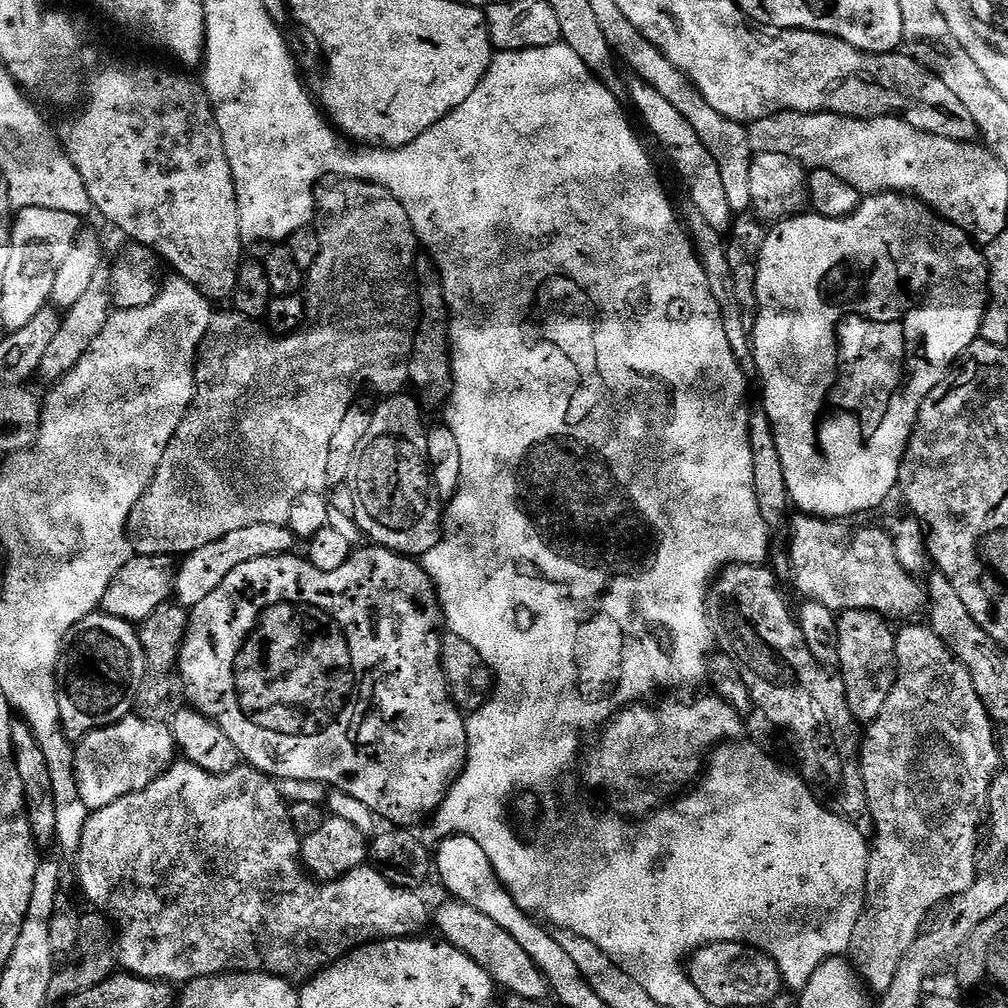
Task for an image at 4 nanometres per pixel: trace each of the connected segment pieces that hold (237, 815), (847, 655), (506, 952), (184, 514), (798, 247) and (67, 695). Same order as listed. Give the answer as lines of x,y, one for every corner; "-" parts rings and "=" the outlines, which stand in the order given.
183,758
177,759
169,768
167,768
162,775
154,782
150,782
150,786
146,786
146,790
135,792
134,794
126,794
126,798
118,798
118,802
110,802
110,806
106,806
102,810
91,813
88,821
86,822
86,830
82,830
82,842
78,846
78,850
74,853
74,860
76,860
76,880
80,883
80,888
84,891
84,896
89,900
91,907
95,911
108,917
109,921
114,925
114,947
116,950
116,958
119,967
123,969
129,976
140,976
144,980
162,980
173,986
183,986
190,980
197,980
203,976
220,976
224,972
269,972
271,976
280,976
284,980
291,980
293,982
307,982
313,976
319,974
323,968
329,968
335,960
341,960
343,956
348,955
356,948
363,948
366,944
375,944
378,940
407,940
409,938
416,938
421,935
420,932
424,927
430,924
430,906
423,900
421,893
416,890
399,888
392,885
378,873
371,866
363,868
355,868
350,870
350,874
346,874
337,880
329,880
321,883
321,881
313,880
308,875
303,864
300,863
300,841
301,836
296,833
294,826
288,821
288,805
289,801
286,800
282,793
279,792
277,781
273,780
264,772
260,772
257,768
250,768
241,766
230,770
226,774
210,774
206,770
202,770
198,766
194,766
189,760
=
845,610
839,613
837,628
838,672
844,682
850,714
854,714
857,724
867,726
875,722
878,714
882,714
882,706
886,706
886,698
896,681
896,632
885,617
870,610
=
447,899
436,910
432,920
440,930
439,935
458,950
462,950
478,966
482,966
499,989
528,1001
545,1001
550,994
548,981
531,961
526,950
522,949
513,937
498,923
491,921
486,914
479,913
472,906
466,906
460,900
=
364,180
335,181
333,192
321,191
316,197
316,216
314,227
320,239
318,262
306,276
306,319
304,325
289,336
277,336
267,327
255,320
249,320
243,312
217,311
212,317
210,326
200,343
196,354
196,393
192,405
182,418
174,438
166,446
166,454
162,454
162,462
150,482
150,486
142,494
142,498
134,506
128,519
128,541
138,556
170,556
183,558
189,552
202,550
202,546
210,546
210,542
218,542
218,538
226,538
226,534
234,534
234,530
246,530
246,526
287,525
290,512
294,510
294,502
307,492
329,491
326,478
326,462
329,460
330,442
337,429
341,429
342,418
357,403
356,395
364,387
373,388
377,397
387,398
403,393
409,387
410,358
414,350
416,326
420,314
420,297
414,294
414,269
418,255
416,231
402,210
402,202
394,198
382,186
367,184
=
877,192
868,194
860,201
860,209
846,218
826,218
815,214
801,214
792,216
789,220
782,220
779,224
773,224
767,229
762,246
760,261
756,264
756,302
755,302
756,325
751,333
752,350
754,358
757,359
757,370
759,372
758,384
764,387
764,401
762,407
768,419
772,422
774,438
778,442
778,454
782,458
782,470
786,470
786,486
788,487
788,498
793,505
796,504
801,513
806,516
818,516
821,520
829,522
844,522
847,516
860,516
863,512
872,512
891,492
897,491
900,482
900,460
908,445
908,439
912,433
914,422
918,418
918,410
922,402
942,382
944,377
952,370
952,365
959,360
960,355
977,340
982,326
984,311
988,309
988,263
984,260
983,251
978,247
975,240
968,233
963,232
958,226
954,226
948,220
943,220
937,212
927,208
921,200
917,200
911,194
898,192
=
93,614
68,631
68,640
71,643
61,651
56,667
56,697
61,728
69,740
79,742
94,730
117,724
135,709
138,686
150,669
137,625
129,620

